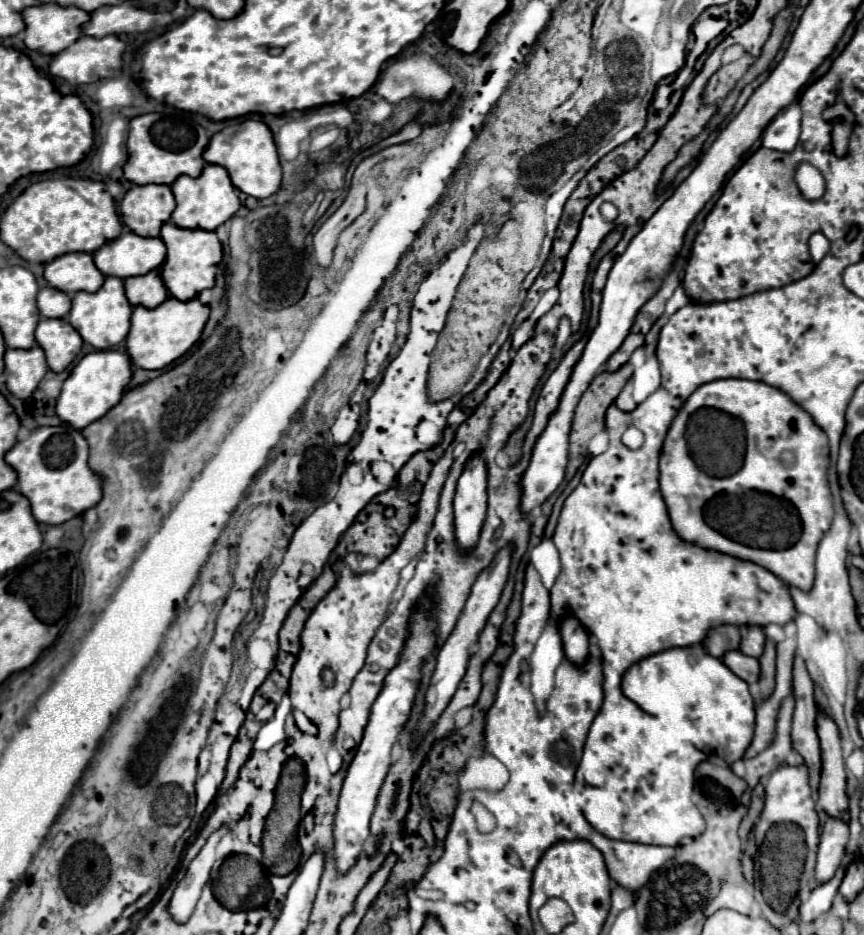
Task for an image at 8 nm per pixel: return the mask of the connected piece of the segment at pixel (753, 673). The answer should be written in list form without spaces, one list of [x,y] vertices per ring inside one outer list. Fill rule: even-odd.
[[[726,652],[722,656],[722,662],[744,682],[756,682],[758,680],[758,672],[760,672],[760,664],[756,658],[752,656],[744,656],[742,652]]]

